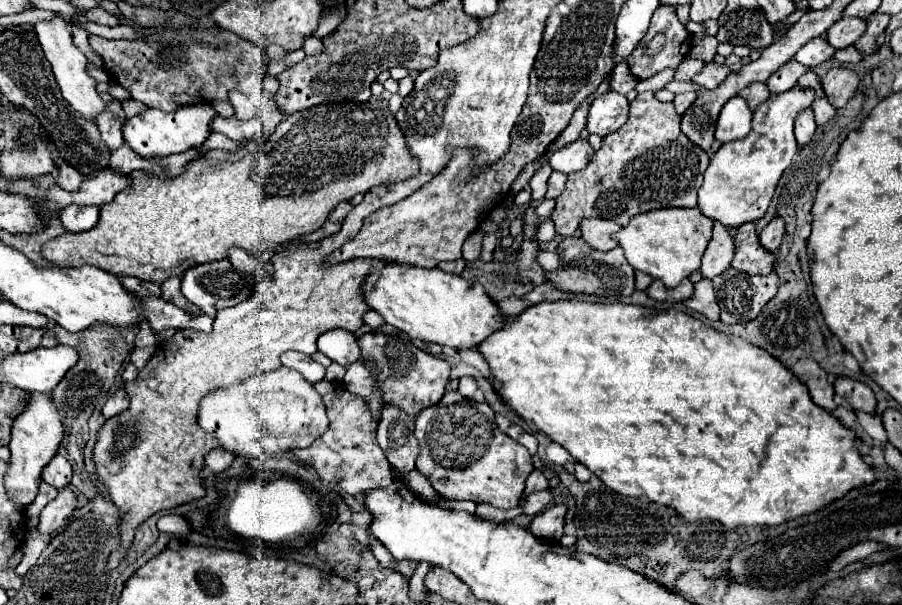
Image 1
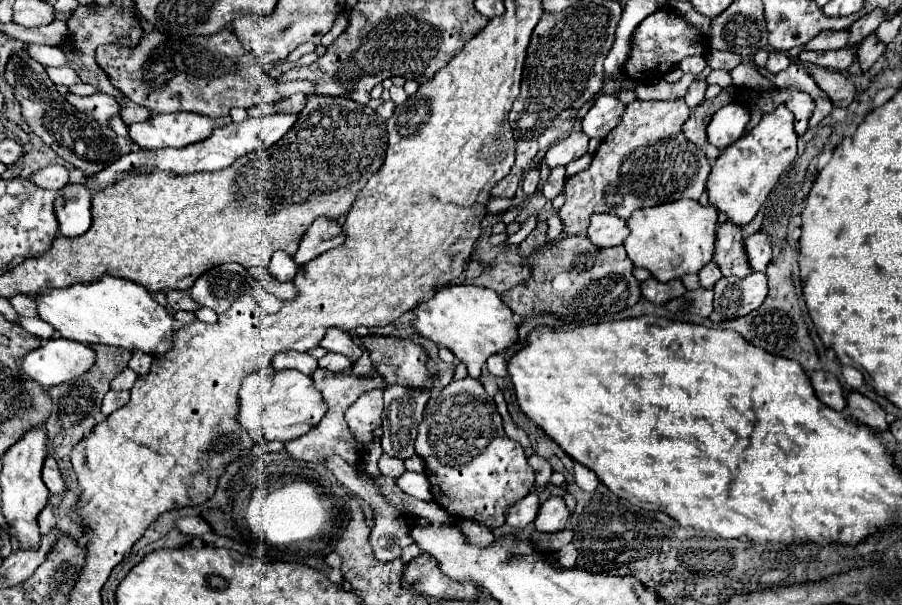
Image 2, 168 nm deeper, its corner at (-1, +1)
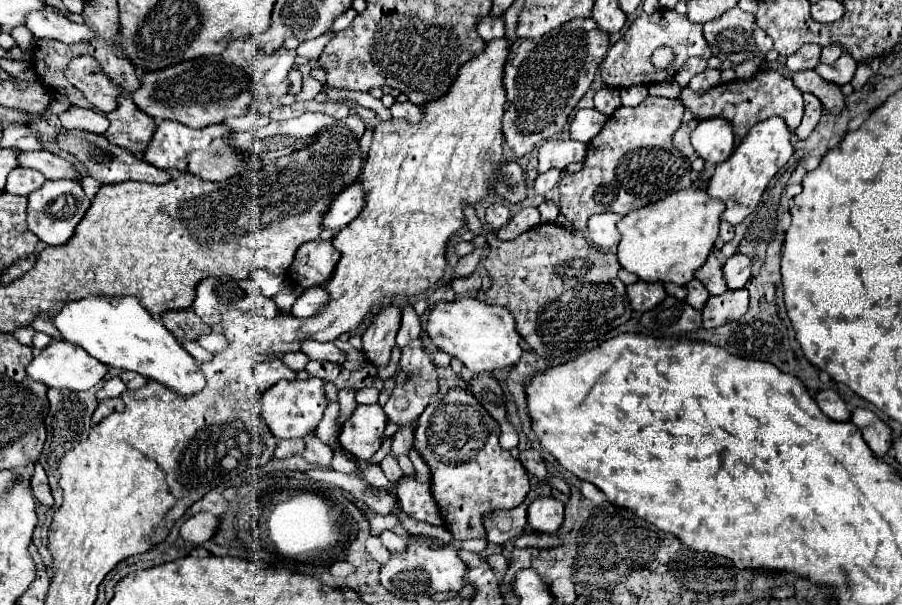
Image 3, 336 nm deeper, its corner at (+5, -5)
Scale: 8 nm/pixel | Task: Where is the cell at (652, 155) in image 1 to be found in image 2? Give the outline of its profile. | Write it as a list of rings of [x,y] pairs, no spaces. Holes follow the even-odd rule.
[[[684,99],[674,101],[632,101],[626,105],[626,111],[606,139],[602,139],[598,151],[594,153],[592,165],[586,171],[580,171],[566,183],[566,203],[558,211],[566,225],[568,235],[584,233],[590,225],[592,213],[614,213],[622,219],[628,219],[632,211],[642,207],[654,207],[670,203],[676,199],[698,199],[706,189],[706,179],[710,173],[710,163],[704,153],[682,135],[682,125],[690,117],[692,109]]]

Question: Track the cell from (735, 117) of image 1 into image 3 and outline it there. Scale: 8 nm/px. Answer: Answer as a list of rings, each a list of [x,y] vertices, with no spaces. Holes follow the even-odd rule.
[[[718,117],[702,119],[692,131],[692,147],[710,165],[726,161],[734,149],[732,125]]]

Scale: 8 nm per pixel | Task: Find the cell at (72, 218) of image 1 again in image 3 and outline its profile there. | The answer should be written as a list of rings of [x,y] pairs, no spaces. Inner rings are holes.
[[[68,179],[46,181],[38,191],[28,195],[28,227],[46,245],[64,245],[74,235],[74,229],[84,217],[88,207],[90,207],[90,199],[82,191],[80,183]]]

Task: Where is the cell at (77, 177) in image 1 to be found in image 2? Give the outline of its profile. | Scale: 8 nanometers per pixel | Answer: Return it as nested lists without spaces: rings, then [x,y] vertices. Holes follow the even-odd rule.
[[[48,165],[48,167],[42,167],[42,169],[34,171],[30,175],[30,181],[36,187],[58,191],[60,187],[64,187],[64,183],[68,183],[68,171],[62,165]]]

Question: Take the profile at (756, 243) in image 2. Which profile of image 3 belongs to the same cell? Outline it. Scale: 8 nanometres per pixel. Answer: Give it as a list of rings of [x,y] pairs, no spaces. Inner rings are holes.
[[[734,253],[724,263],[724,277],[730,289],[742,289],[752,277],[752,259],[742,253]]]

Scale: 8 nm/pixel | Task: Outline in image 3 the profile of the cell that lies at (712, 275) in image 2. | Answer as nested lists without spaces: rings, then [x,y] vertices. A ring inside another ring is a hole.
[[[692,279],[692,281],[686,285],[686,289],[688,289],[688,297],[686,297],[686,301],[692,303],[696,309],[702,309],[704,303],[706,303],[706,299],[710,297],[708,289],[704,289],[704,285],[698,283],[696,279]]]

